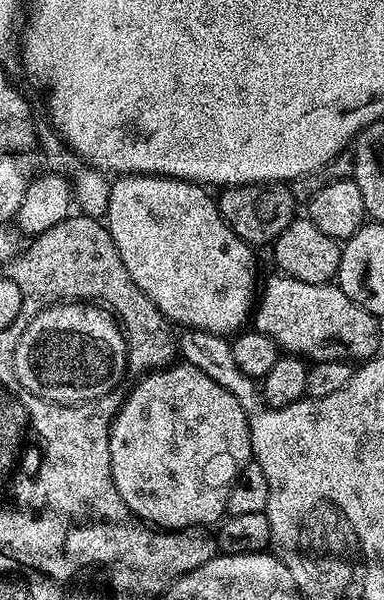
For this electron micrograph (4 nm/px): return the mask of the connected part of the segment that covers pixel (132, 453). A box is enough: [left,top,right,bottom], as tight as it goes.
[110,363,252,529]

